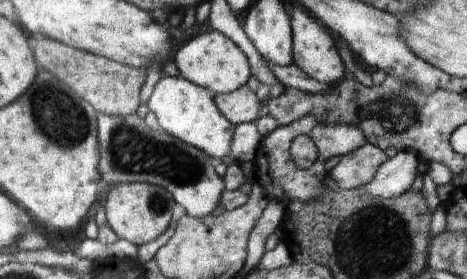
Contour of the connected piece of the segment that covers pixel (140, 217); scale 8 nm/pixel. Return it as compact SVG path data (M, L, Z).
M141 182L118 183L109 189L105 201L107 224L118 239L140 246L158 238L168 228L174 204L173 196L161 186Z

